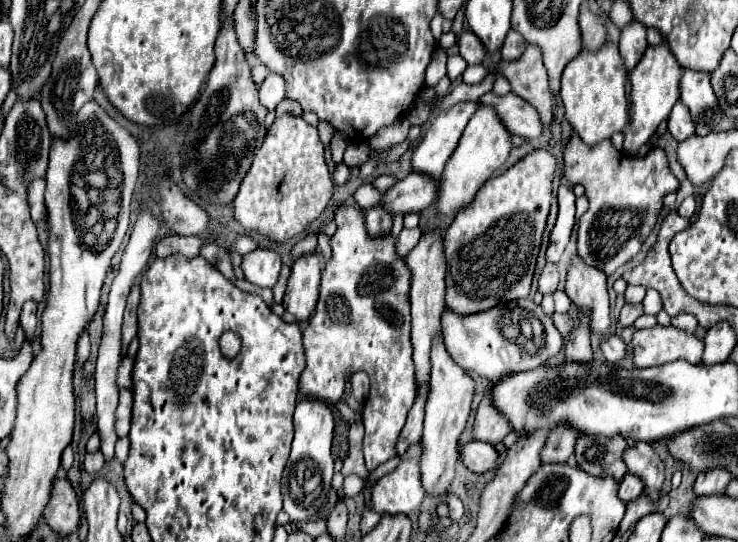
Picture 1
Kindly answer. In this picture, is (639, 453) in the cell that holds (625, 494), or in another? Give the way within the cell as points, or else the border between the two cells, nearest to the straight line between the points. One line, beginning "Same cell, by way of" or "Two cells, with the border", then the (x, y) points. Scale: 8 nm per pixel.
Two cells, with the border (627, 472), (636, 474), (636, 476), (639, 476), (641, 478), (641, 481), (645, 484), (645, 492)

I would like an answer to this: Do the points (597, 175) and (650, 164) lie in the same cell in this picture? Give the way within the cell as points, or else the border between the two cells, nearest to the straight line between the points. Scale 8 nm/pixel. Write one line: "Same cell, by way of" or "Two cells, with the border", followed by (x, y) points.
Same cell, by way of (616, 186)

